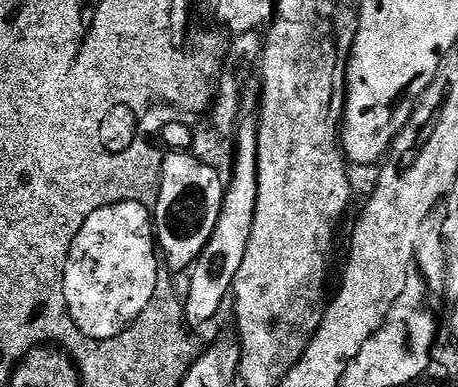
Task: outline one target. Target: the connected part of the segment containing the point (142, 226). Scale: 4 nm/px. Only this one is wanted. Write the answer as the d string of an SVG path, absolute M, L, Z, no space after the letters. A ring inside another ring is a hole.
M106 202L98 205L93 211L99 217L83 217L83 225L75 229L75 241L79 237L91 237L91 233L98 234L99 241L111 241L97 245L97 289L111 291L111 317L107 321L95 321L95 317L87 317L87 321L73 321L77 331L81 331L89 340L96 337L116 337L115 333L123 334L123 329L131 329L131 317L145 311L152 302L156 292L158 269L161 266L161 254L155 240L155 226L152 210L135 209L132 205L114 205ZM116 316L127 317L127 321L117 321Z

